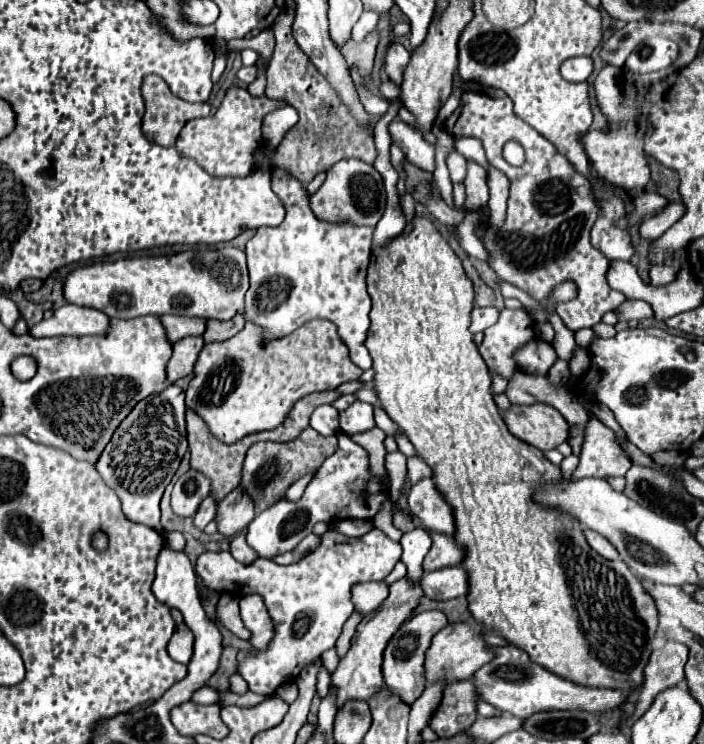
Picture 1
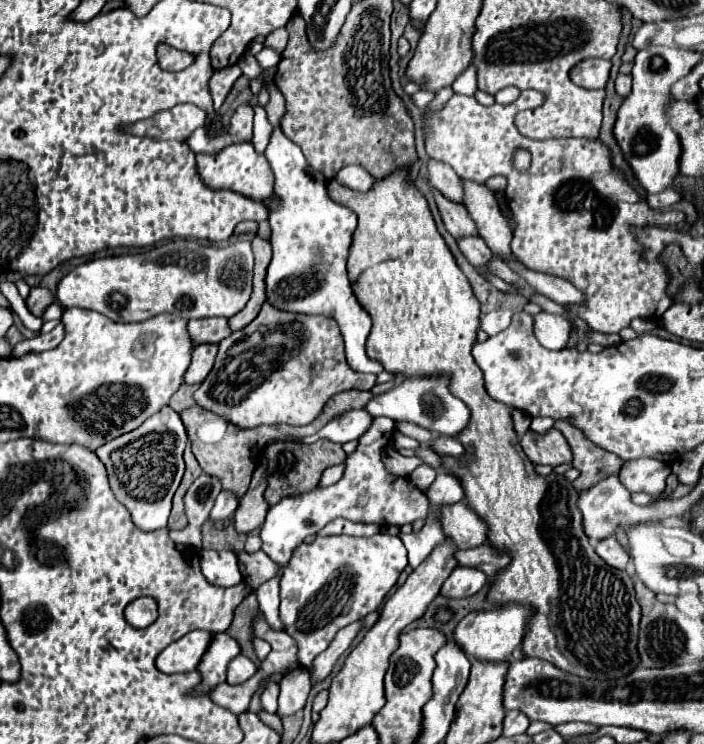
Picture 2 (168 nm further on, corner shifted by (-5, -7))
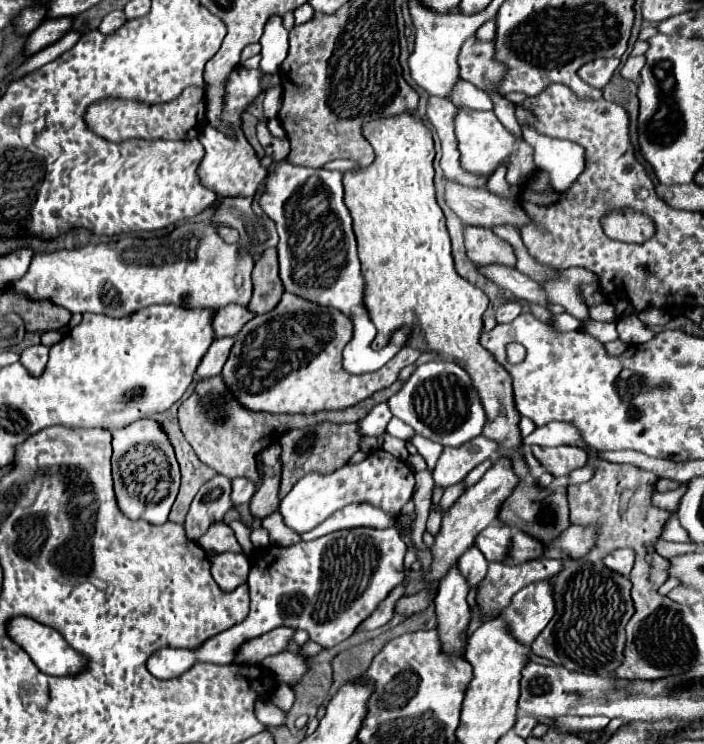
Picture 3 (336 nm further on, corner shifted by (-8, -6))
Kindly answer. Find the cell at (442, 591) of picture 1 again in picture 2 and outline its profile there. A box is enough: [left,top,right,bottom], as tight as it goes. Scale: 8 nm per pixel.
[441,566,487,598]

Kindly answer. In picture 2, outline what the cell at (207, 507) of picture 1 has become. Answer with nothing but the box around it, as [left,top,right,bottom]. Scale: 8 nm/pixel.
[211,490,239,520]

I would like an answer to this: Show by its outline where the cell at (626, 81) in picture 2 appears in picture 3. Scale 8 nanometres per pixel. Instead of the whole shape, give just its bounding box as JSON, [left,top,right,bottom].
[620,55,646,81]

